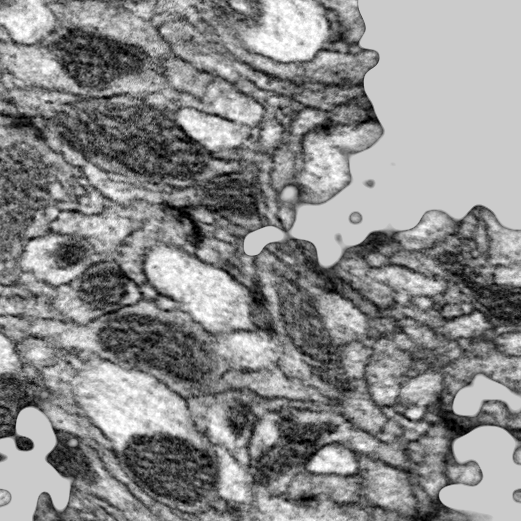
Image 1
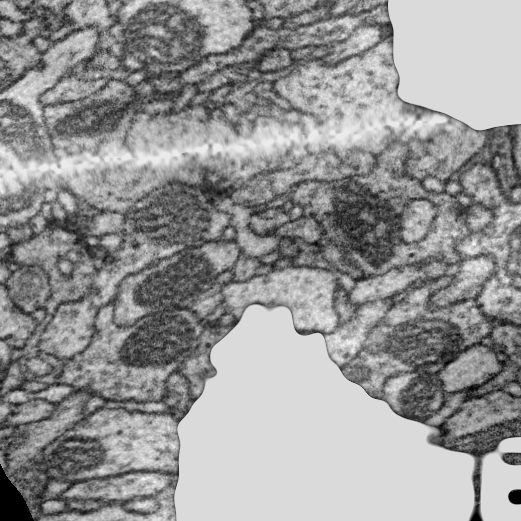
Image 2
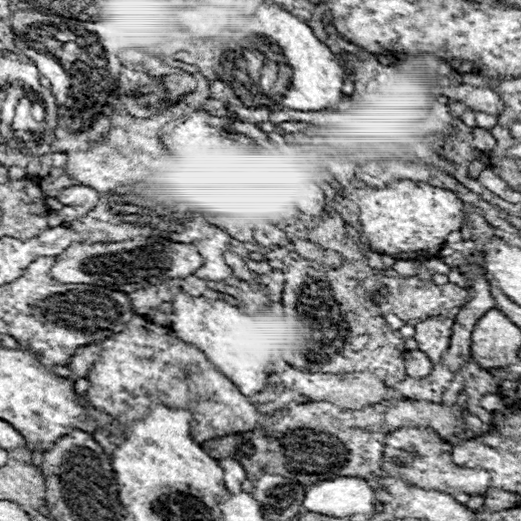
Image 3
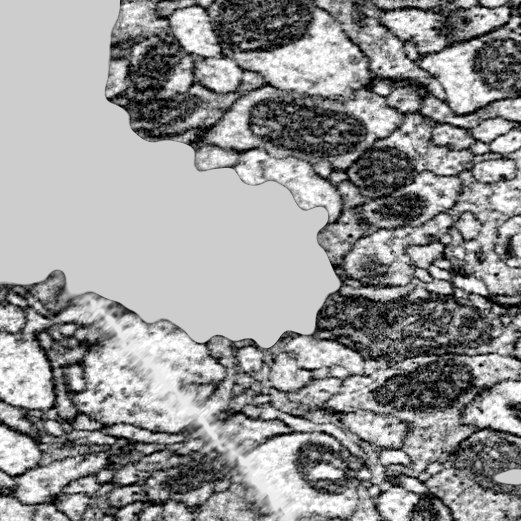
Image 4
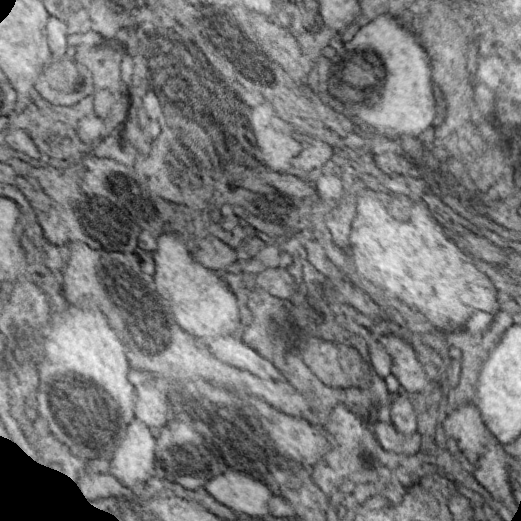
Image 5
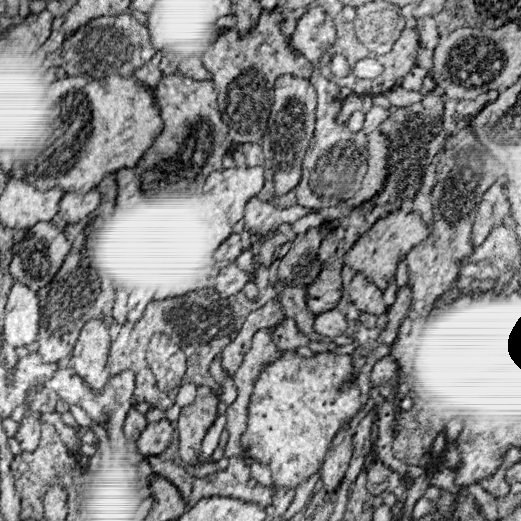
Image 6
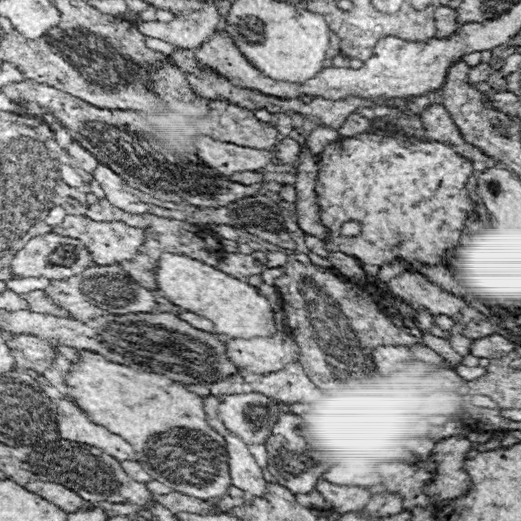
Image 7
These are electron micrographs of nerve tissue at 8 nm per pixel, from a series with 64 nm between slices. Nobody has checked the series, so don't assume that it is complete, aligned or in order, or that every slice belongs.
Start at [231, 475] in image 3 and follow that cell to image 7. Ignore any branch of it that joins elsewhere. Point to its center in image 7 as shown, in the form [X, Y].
[251, 417]

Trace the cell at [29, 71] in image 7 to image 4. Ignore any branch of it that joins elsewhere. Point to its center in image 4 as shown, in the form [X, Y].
[427, 391]

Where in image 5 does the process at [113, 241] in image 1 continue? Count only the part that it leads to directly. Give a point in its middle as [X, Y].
[178, 171]

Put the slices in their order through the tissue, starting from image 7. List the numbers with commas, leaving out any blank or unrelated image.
7, 1, 4, 5, 6, 2, 3

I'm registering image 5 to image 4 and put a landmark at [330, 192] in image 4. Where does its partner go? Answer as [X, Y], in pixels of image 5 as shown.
[160, 250]

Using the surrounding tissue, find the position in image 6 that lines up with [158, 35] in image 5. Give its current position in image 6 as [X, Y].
[444, 103]

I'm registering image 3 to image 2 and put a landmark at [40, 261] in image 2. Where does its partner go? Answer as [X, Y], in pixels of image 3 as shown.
[3, 196]

